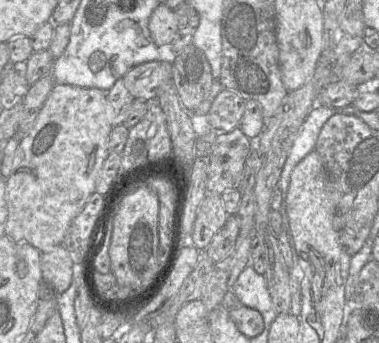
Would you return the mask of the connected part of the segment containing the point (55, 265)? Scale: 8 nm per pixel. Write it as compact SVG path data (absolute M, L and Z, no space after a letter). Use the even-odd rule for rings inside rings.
M61 244L51 251L41 253L42 280L46 282L56 294L66 291L73 277L74 263Z

